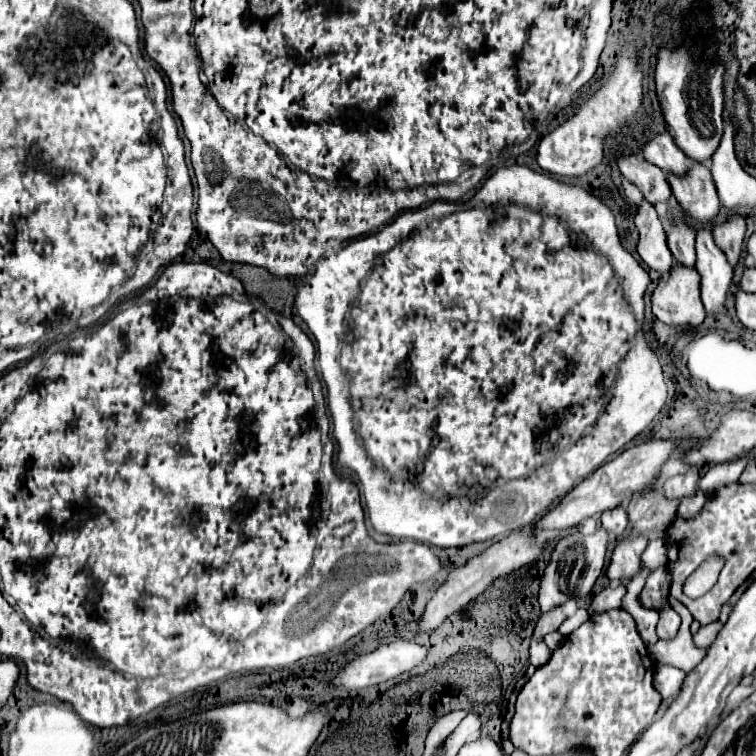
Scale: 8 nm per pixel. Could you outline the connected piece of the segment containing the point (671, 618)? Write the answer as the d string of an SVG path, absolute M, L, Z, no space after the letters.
M673 608L661 612L659 624L657 624L657 636L659 636L661 640L675 638L675 634L677 634L677 630L679 630L679 624L681 624L681 618L679 618L679 614L677 614Z

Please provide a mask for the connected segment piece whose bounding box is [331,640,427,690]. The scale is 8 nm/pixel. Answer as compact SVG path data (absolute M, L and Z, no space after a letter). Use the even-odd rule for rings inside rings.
M395 640L391 644L381 644L379 648L375 648L369 654L361 654L357 658L353 658L349 664L345 664L335 678L331 680L331 684L335 688L345 688L345 690L361 690L367 686L375 686L381 684L385 680L391 680L403 672L409 672L411 668L415 668L417 664L421 664L427 656L427 648L415 644L415 642L407 642L407 640Z

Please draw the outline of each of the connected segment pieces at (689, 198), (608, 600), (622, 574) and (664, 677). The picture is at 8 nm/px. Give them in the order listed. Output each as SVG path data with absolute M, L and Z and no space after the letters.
M691 162L683 178L667 174L667 182L689 220L713 220L717 216L721 202L707 162Z
M617 586L617 588L605 588L601 594L597 594L589 606L589 614L595 614L595 612L607 612L611 608L619 608L621 606L621 598L625 596L625 586Z
M641 534L621 540L611 554L611 562L607 568L609 580L625 582L627 578L633 578L641 570L641 554L645 548L647 548L647 538L643 538Z
M659 666L655 670L655 688L663 696L663 700L669 700L679 692L683 678L685 678L683 670L677 670L671 666Z

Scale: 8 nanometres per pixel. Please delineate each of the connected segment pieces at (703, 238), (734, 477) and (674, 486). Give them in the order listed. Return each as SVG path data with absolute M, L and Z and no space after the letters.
M711 228L697 230L697 262L695 268L701 274L701 300L709 314L715 314L723 308L733 268L727 262L727 256L715 246Z
M739 458L735 462L723 462L723 464L715 464L707 470L707 474L699 480L701 482L701 490L703 494L711 494L715 490L715 486L725 486L725 484L733 484L739 480L743 468L747 466L749 458Z
M691 464L687 472L677 474L677 476L673 476L673 478L669 478L669 480L665 482L663 494L665 494L667 498L677 498L677 500L681 500L683 496L691 496L691 494L695 494L697 480L699 480L697 466Z

